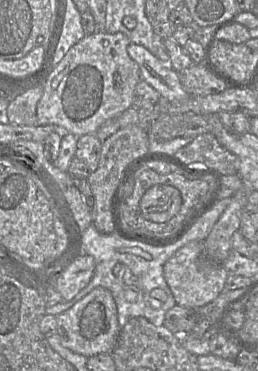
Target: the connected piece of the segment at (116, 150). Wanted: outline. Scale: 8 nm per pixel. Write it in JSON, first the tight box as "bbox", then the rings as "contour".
{"bbox":[87,125,151,234],"contour":[[[128,125],[124,128],[120,128],[102,142],[98,167],[94,172],[91,172],[87,178],[94,196],[92,223],[99,232],[104,234],[114,232],[114,213],[119,187],[129,173],[130,168],[137,161],[151,153],[151,151],[148,150],[148,134],[139,125]]]}

